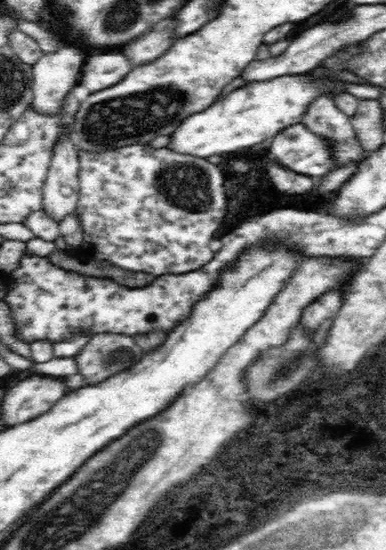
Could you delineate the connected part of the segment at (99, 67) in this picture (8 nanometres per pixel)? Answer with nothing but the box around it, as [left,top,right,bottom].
[79,53,133,93]

